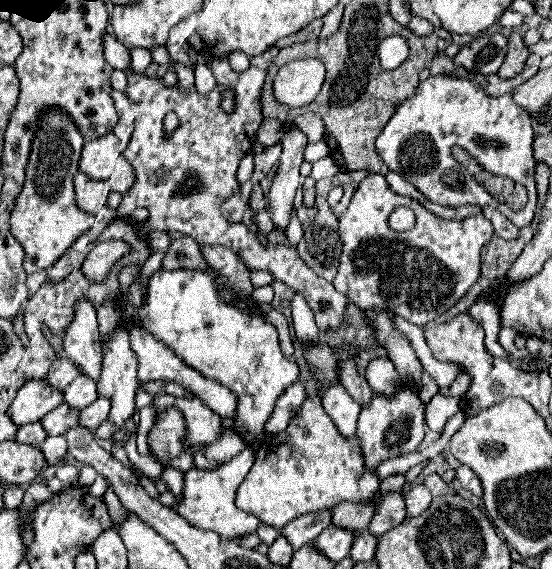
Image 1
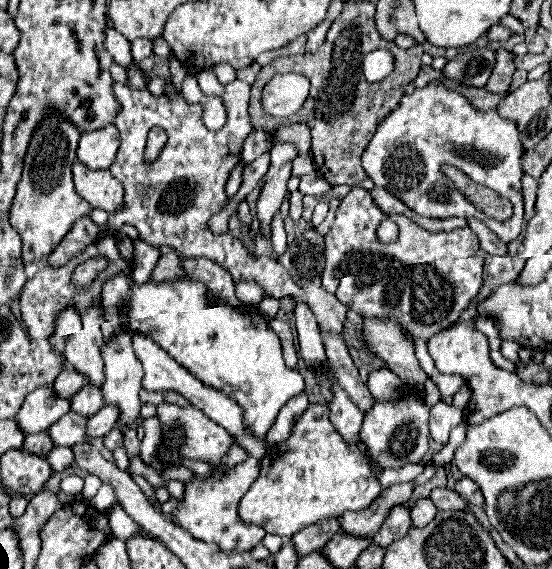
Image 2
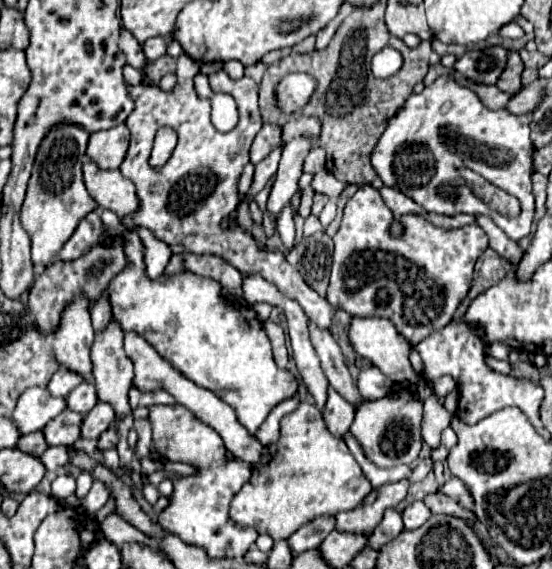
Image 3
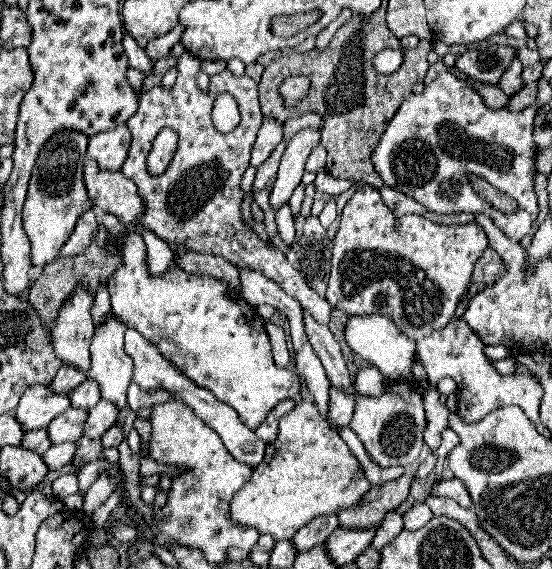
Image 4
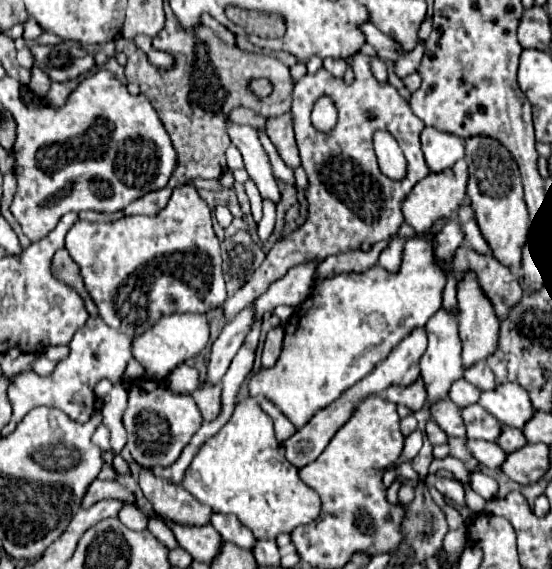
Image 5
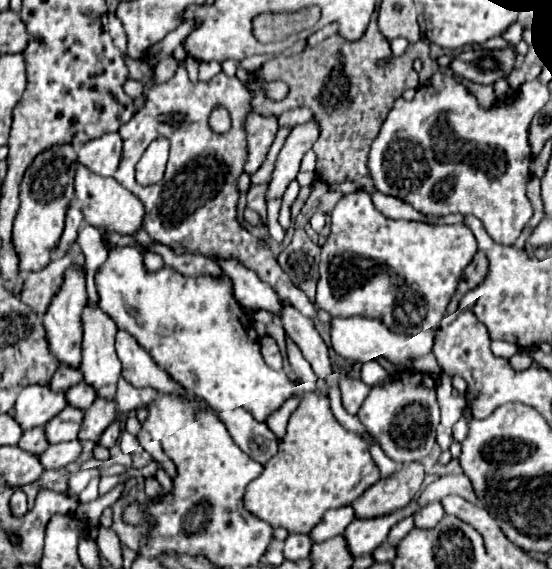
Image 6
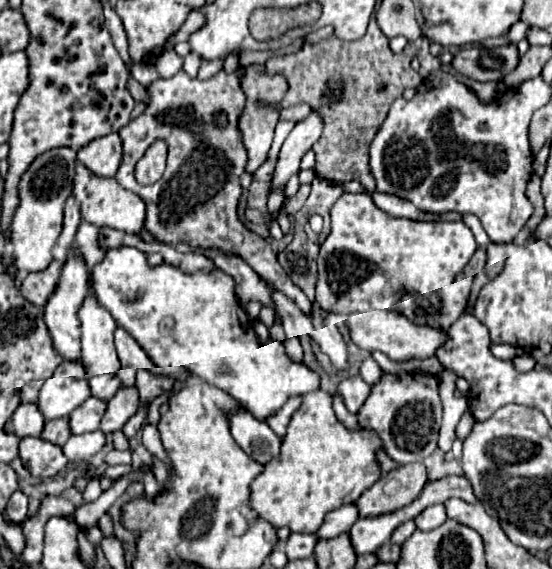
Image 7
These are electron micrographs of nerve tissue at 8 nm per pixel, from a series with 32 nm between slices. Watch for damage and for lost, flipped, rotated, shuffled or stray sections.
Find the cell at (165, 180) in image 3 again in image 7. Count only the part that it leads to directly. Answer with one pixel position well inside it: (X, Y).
(198, 202)

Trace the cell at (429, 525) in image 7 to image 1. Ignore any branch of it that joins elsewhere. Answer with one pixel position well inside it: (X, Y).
(418, 499)

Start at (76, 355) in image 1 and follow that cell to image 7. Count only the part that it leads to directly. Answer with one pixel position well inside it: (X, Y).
(62, 316)

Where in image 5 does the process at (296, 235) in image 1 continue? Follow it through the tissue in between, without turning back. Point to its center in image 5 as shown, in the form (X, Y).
(265, 226)

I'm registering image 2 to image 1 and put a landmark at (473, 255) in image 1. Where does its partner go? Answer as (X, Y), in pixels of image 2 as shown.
(477, 265)

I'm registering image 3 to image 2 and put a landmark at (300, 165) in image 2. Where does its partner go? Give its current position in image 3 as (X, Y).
(309, 163)

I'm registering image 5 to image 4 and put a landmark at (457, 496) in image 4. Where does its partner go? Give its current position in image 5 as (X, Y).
(94, 496)

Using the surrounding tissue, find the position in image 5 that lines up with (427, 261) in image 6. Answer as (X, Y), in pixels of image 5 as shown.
(114, 257)

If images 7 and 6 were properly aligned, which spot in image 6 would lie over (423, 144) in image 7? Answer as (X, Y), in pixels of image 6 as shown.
(423, 145)

